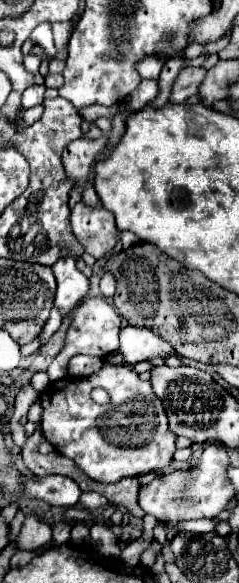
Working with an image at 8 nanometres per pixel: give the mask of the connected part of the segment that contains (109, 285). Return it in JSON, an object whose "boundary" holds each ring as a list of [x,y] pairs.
{"boundary":[[[109,272],[105,273],[100,280],[101,295],[105,298],[112,298],[116,291],[116,280]]]}

